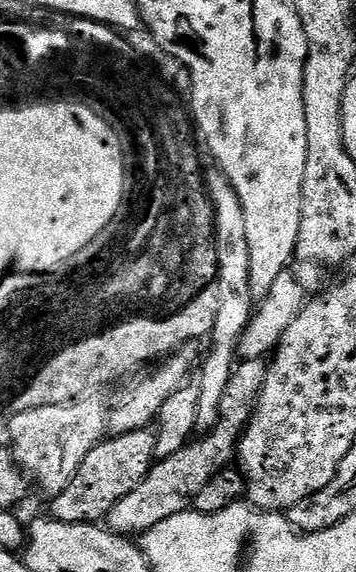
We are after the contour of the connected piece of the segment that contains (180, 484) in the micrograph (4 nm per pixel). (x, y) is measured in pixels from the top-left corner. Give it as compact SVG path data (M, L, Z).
M246 358L234 365L231 380L227 380L227 389L223 391L223 400L219 400L217 425L201 439L198 437L175 452L175 456L154 461L143 481L111 508L108 529L122 536L140 536L155 528L155 524L163 524L163 520L171 520L171 516L179 516L179 512L192 507L204 485L222 473L228 462L234 461L237 442L253 414L255 399L263 386L265 367L266 363L260 358Z

